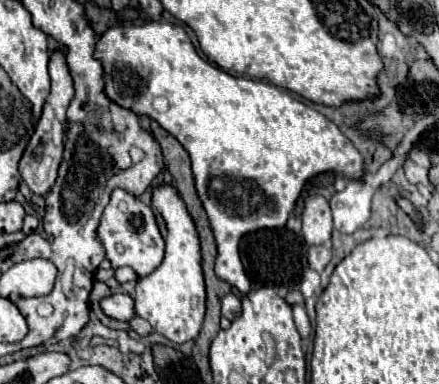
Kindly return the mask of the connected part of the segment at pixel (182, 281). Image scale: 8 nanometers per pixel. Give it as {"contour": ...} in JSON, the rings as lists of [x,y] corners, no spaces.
{"contour":[[[156,185],[152,193],[152,207],[156,207],[168,227],[166,235],[166,257],[162,265],[148,277],[138,279],[134,309],[136,315],[152,325],[152,329],[174,343],[186,343],[198,337],[198,331],[204,321],[206,309],[206,291],[204,277],[200,267],[200,241],[192,217],[188,215],[184,201],[176,195],[174,185]]]}

